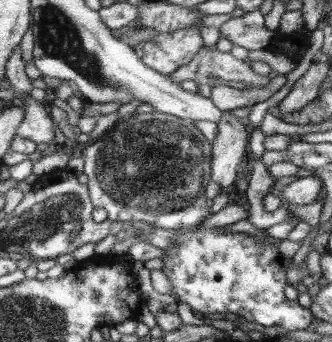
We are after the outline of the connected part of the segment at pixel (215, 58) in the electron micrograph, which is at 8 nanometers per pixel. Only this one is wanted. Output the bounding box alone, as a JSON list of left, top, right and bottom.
[168,47,270,88]

